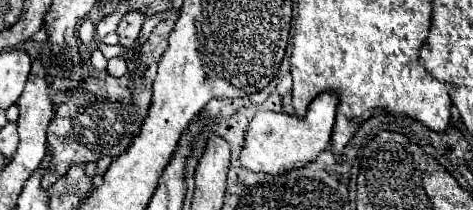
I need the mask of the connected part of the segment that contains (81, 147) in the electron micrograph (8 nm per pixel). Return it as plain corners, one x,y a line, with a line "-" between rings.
164,19
160,21
150,39
142,47
140,65
138,65
138,77
132,79
128,75
120,79
86,79
84,89
74,91
66,103
62,103
50,121
48,127
48,153
52,155
48,171
42,177
42,187
48,189
60,177
66,174
70,165
74,163
88,163
98,161
106,153
112,157
118,157
126,147
132,143
132,139
138,135
140,125
146,119
150,101
152,101
152,81
156,77
156,67
162,57
162,53
168,47
168,35
172,31
172,21

